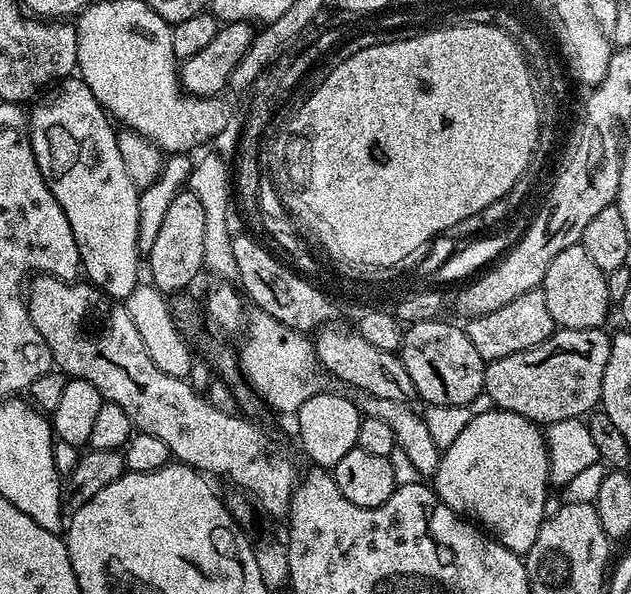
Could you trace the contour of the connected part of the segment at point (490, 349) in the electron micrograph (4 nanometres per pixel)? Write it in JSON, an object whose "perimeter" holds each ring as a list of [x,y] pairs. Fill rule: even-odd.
{"perimeter":[[[536,288],[517,296],[517,300],[509,300],[509,304],[504,304],[494,312],[468,317],[465,329],[469,344],[477,348],[477,356],[481,356],[484,363],[488,363],[501,360],[501,356],[513,356],[513,352],[525,352],[525,348],[537,348],[537,344],[551,338],[557,327],[549,312],[549,303],[545,301],[545,292]]]}

